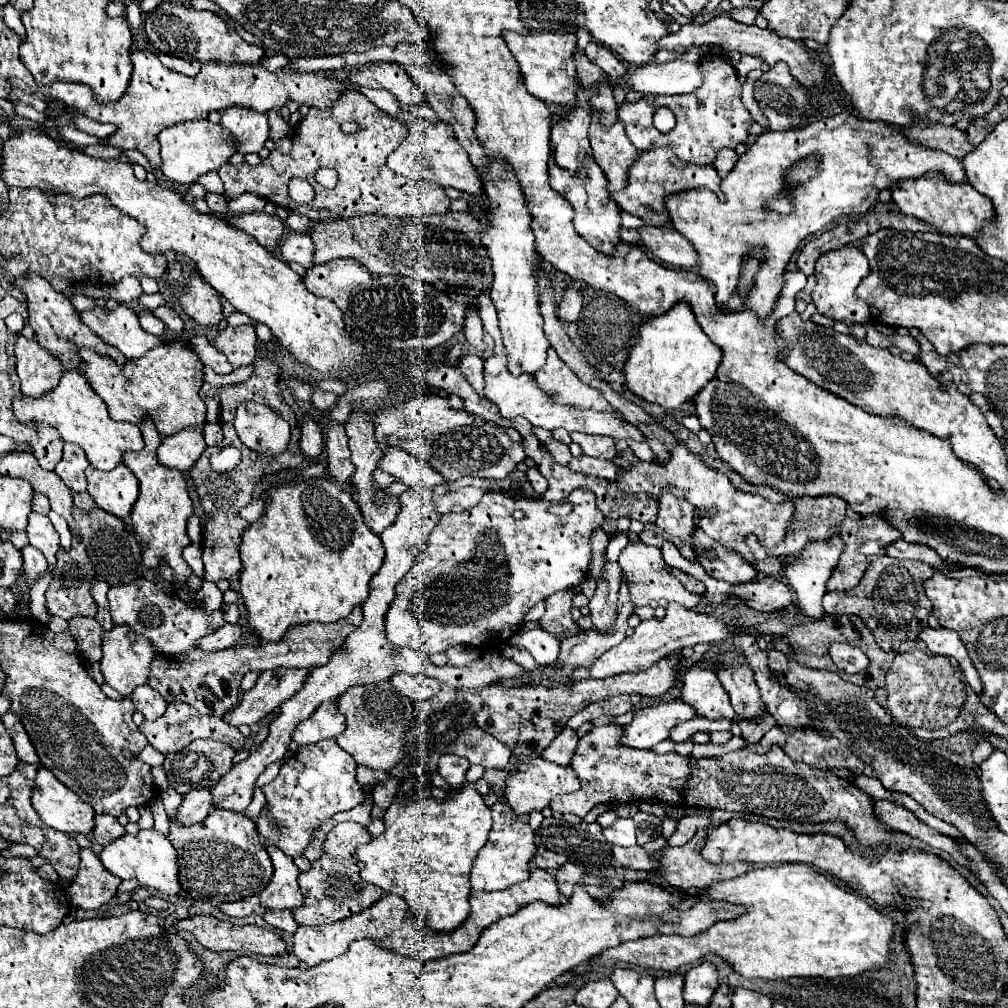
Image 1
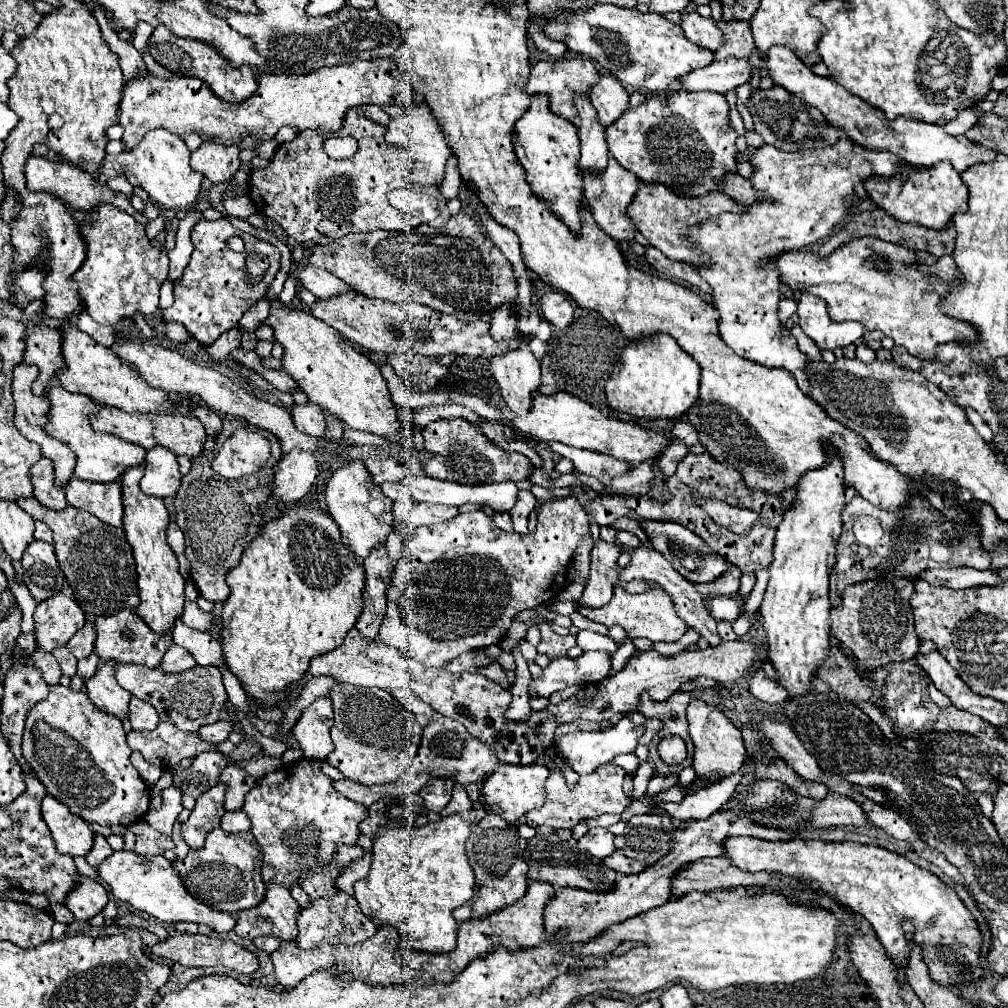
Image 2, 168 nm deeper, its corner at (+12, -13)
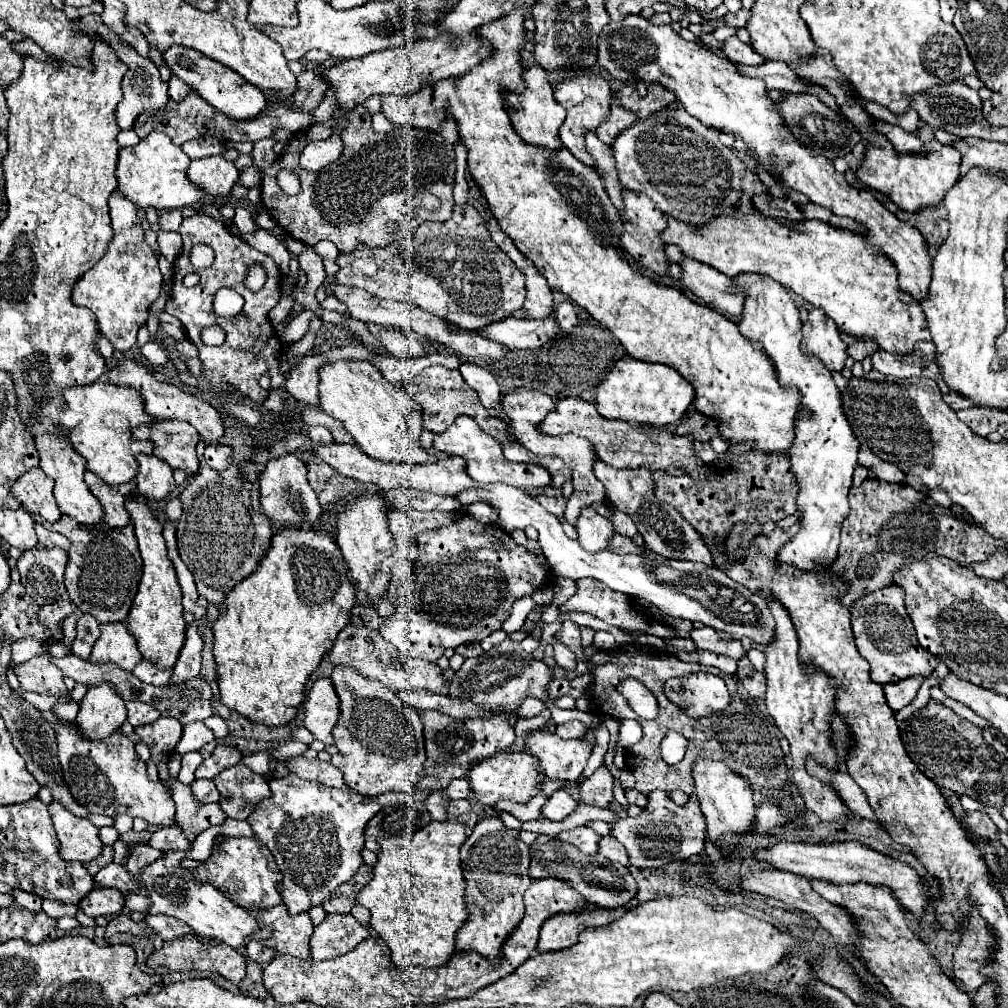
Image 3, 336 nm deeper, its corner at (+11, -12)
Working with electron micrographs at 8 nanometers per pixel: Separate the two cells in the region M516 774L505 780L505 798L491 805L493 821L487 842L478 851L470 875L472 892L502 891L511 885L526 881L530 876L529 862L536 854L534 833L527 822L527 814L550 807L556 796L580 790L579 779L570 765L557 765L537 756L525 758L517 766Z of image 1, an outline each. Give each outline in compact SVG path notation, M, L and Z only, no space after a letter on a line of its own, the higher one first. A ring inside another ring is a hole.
M537 756L525 758L516 766L516 769L517 773L514 775L510 773L505 780L504 798L515 816L527 816L532 811L542 812L546 807L550 807L550 802L556 796L580 790L579 779L570 765L557 765L548 759Z
M501 800L491 805L493 821L487 842L478 851L470 875L472 892L480 890L502 891L511 885L526 881L530 876L529 862L536 854L534 833L527 816L515 816L507 802Z

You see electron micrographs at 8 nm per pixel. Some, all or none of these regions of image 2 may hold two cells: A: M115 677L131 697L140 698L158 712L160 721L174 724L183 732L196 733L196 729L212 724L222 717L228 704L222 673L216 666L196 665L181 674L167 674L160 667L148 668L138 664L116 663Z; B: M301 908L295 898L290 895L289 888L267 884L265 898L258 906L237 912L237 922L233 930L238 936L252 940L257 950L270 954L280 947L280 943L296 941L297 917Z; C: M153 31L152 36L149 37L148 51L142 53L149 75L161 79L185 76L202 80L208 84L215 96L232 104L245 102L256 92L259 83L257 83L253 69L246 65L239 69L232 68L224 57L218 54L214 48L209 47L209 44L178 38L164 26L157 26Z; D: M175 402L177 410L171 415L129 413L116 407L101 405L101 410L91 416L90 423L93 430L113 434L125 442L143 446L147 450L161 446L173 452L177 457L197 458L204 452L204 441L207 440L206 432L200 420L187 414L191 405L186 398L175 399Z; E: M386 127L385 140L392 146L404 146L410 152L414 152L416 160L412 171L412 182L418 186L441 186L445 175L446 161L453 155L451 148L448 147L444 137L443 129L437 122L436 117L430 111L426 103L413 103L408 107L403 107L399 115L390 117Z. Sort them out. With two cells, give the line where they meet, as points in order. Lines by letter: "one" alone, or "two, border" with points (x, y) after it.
A: one
B: two, border (253, 940), (258, 936), (273, 935), (281, 942)
C: two, border (147, 52), (161, 65), (174, 75)
D: one
E: one

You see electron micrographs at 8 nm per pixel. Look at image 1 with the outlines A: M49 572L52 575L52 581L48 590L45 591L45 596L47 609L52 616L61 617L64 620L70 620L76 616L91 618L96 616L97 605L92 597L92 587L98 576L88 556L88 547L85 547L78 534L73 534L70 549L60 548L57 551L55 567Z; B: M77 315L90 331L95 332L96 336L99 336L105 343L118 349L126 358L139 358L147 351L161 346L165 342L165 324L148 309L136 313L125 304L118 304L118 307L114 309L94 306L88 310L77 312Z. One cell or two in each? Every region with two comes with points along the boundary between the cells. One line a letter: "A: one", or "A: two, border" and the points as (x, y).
A: one
B: two, border (137, 313), (138, 323), (147, 332), (156, 336), (163, 336)

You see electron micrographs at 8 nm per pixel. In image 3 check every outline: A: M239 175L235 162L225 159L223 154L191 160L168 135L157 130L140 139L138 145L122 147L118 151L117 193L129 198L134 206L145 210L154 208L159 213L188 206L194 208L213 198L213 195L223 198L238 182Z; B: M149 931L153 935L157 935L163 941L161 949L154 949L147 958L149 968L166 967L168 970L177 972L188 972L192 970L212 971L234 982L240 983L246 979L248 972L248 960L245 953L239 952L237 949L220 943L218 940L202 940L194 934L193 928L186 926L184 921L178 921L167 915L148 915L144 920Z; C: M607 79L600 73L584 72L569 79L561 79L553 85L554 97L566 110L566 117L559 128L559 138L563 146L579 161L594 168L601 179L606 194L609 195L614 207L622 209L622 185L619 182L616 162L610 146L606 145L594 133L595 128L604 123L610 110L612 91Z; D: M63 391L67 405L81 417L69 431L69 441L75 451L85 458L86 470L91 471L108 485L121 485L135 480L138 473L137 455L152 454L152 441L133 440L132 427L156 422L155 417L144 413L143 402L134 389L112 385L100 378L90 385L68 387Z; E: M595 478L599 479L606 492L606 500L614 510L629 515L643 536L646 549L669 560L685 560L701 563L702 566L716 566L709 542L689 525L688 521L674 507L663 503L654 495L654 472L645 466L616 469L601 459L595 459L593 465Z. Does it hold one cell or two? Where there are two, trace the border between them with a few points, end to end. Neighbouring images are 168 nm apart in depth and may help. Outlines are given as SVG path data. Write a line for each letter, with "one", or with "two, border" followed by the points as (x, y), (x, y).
A: two, border (192, 160), (188, 164), (186, 174), (209, 197)
B: two, border (194, 934), (170, 938), (165, 941)
C: two, border (593, 131), (587, 130), (584, 133), (583, 144), (586, 152), (593, 160), (594, 167)
D: one
E: one

